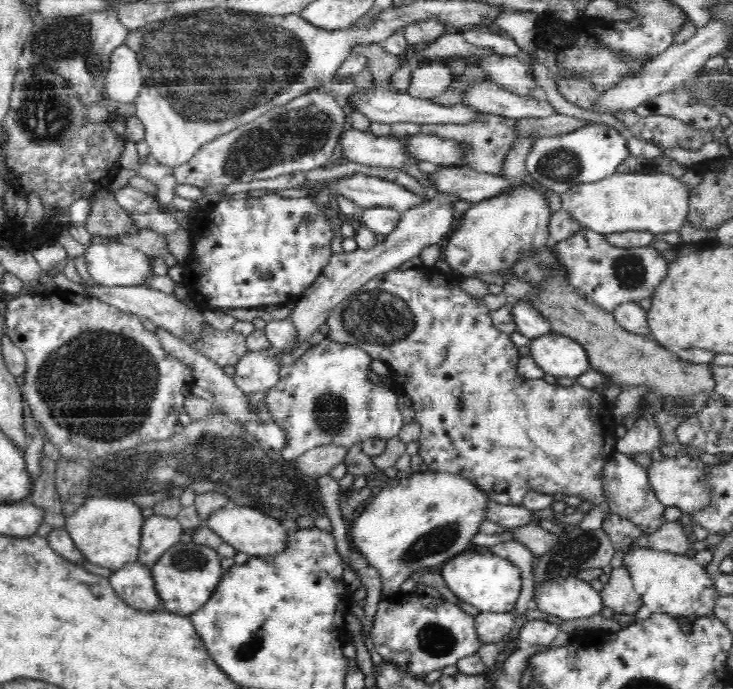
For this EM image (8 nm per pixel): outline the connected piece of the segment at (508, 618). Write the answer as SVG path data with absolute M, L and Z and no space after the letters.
M482 612L475 616L475 627L480 645L496 644L507 637L514 624L515 615L511 612Z

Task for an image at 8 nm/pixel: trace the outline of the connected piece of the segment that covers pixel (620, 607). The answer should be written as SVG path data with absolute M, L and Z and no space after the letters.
M624 566L612 570L609 582L599 593L603 597L603 606L618 614L635 614L643 605Z

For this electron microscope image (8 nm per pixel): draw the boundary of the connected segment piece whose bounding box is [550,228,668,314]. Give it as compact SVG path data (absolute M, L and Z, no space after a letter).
M581 228L580 232L576 232L566 240L551 242L550 247L555 249L555 255L559 256L559 260L567 268L571 285L580 289L592 303L600 306L600 309L612 314L626 301L647 305L652 294L656 292L657 286L668 274L668 262L651 245L620 248L614 244L608 244L606 236L592 229Z

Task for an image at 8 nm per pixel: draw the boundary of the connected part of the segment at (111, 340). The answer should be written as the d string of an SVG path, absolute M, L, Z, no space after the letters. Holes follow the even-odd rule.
M56 288L49 293L43 292L22 296L11 296L10 302L6 304L6 334L12 339L12 342L22 350L26 359L26 372L24 372L24 384L21 387L23 396L31 408L32 418L40 422L42 428L46 431L46 438L54 444L64 459L98 459L101 456L110 455L120 451L127 451L142 443L158 442L170 438L174 433L179 431L182 421L184 420L183 406L186 397L191 394L190 388L195 384L192 371L182 364L181 360L168 356L162 345L157 333L146 330L140 323L140 317L130 312L123 312L115 308L112 304L101 302L94 296L75 294L60 288ZM26 304L30 304L34 320L26 320Z

